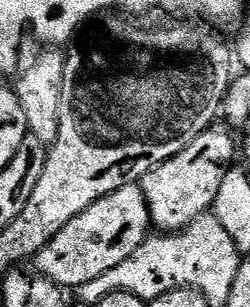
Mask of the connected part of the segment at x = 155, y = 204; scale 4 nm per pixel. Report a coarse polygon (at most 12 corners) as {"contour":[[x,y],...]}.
{"contour":[[207,129],[139,183],[154,229],[206,215],[232,134]]}

